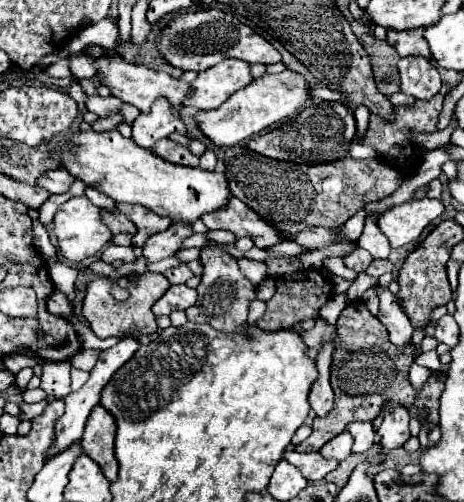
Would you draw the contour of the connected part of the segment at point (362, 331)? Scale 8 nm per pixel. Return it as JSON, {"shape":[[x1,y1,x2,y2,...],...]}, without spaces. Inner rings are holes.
{"shape":[[362,301,350,303,340,313,340,325,338,325,338,339,336,349,332,355,332,367,330,367,330,383,336,393,334,409,322,417,314,419,312,435,296,445,300,453,316,453,324,443,328,443,334,435,342,433,352,421,374,421,380,413,380,405,384,399,398,401,404,407,416,407,418,409,418,421,426,421,426,427,432,429,438,425,438,399,444,391,444,377,446,369,432,371,428,381,422,385,420,391,414,391,414,387,408,381,410,365,414,363,418,351,408,347,396,347,388,341,388,331,384,325,370,315,366,305]]}

